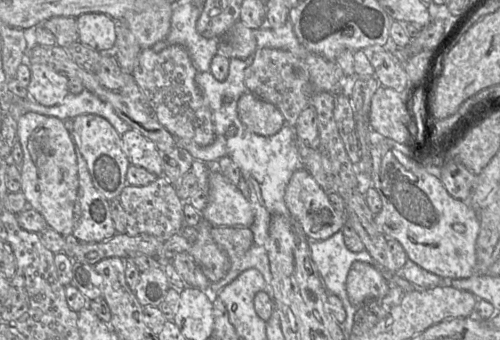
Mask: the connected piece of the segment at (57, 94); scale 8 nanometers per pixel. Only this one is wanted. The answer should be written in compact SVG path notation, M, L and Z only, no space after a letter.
M29 63L31 71L28 93L34 102L52 107L63 101L69 94L69 79L47 65Z

